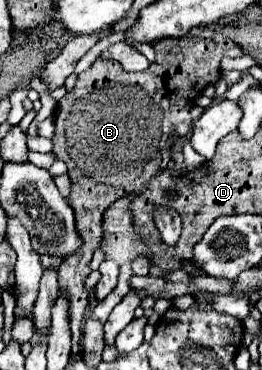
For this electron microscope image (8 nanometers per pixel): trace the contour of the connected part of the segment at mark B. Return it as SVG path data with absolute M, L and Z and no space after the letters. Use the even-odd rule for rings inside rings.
M192 28L182 38L162 38L152 44L156 50L156 60L144 72L126 72L120 62L98 58L94 66L82 74L78 74L76 86L72 92L66 92L64 98L56 104L54 112L54 136L52 136L52 154L56 160L66 162L68 176L72 182L70 196L66 198L76 216L76 232L82 240L80 250L62 258L60 264L60 286L68 286L68 298L72 298L72 354L80 352L80 326L88 308L88 292L84 290L84 278L90 274L88 262L96 248L102 242L102 216L106 208L126 194L134 194L144 190L148 182L158 174L162 162L162 148L172 132L178 138L184 138L192 130L190 106L202 94L206 84L214 84L220 76L220 60L224 56L242 56L242 50L236 44L226 44L226 34L208 30L208 28Z

